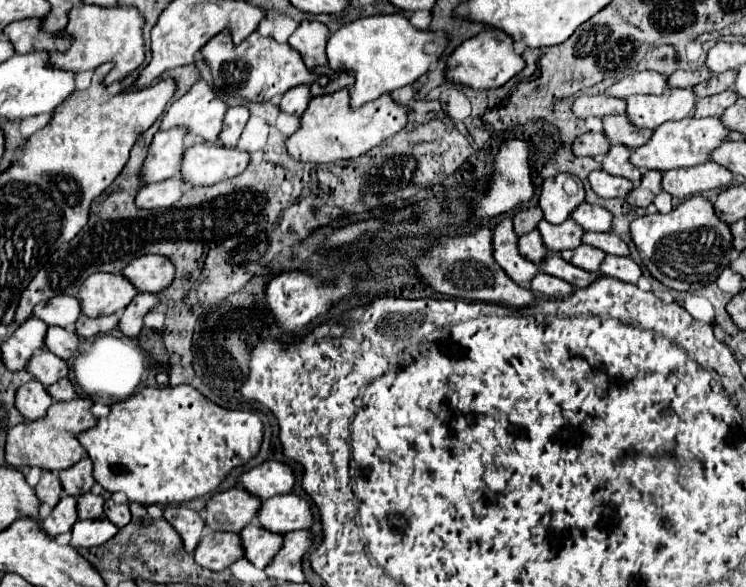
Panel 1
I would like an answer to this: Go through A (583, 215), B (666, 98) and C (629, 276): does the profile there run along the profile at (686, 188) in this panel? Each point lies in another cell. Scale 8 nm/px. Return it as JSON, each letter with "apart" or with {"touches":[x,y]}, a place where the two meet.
{"A":"apart","B":"apart","C":"apart"}

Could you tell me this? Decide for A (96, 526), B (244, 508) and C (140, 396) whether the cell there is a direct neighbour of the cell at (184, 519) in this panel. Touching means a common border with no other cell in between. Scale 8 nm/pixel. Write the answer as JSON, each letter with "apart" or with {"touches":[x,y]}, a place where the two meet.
{"A":"apart","B":{"touches":[205,522]},"C":{"touches":[174,505]}}

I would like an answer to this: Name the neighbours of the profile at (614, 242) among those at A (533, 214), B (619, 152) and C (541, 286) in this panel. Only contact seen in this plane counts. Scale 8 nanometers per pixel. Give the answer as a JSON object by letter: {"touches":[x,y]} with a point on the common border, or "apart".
{"A":"apart","B":"apart","C":"apart"}

